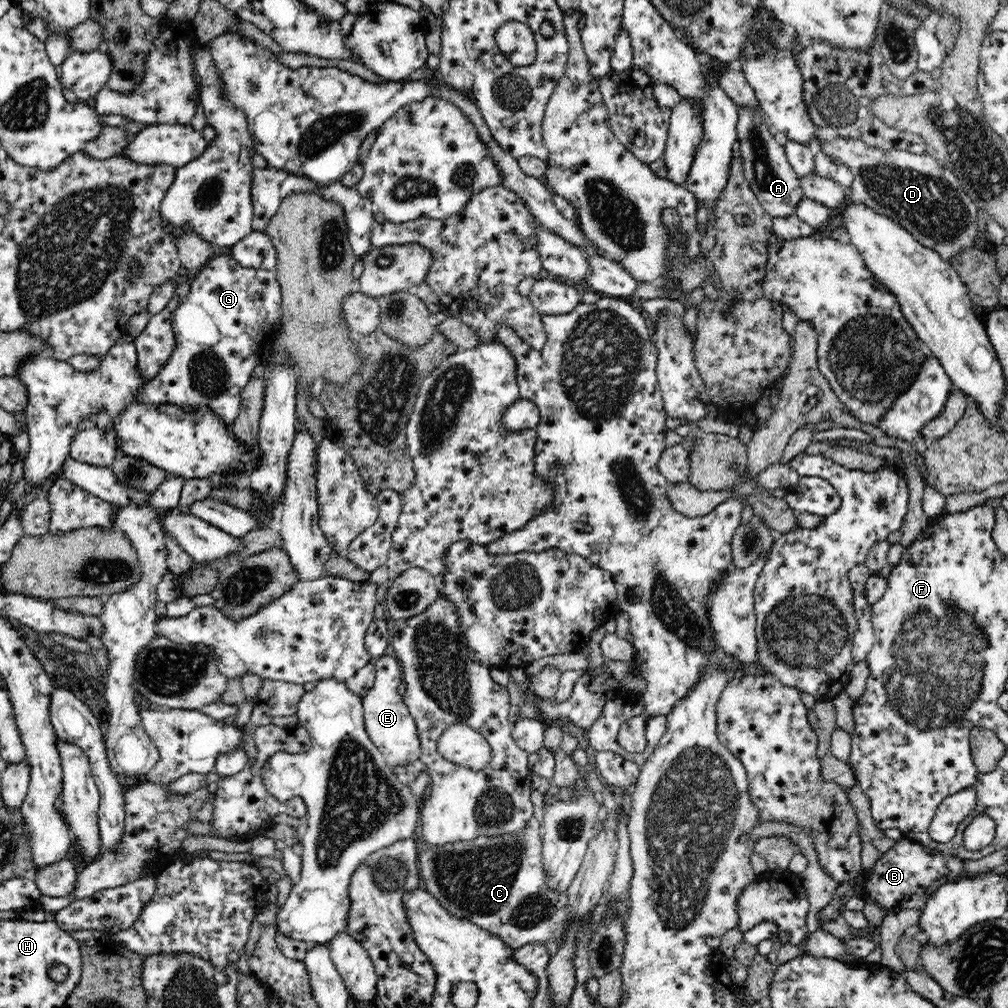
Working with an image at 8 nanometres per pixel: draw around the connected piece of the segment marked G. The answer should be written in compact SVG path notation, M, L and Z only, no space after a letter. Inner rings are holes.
M230 254L213 256L200 268L200 273L191 283L190 293L185 296L174 309L171 320L175 338L174 350L171 352L170 358L166 361L166 364L164 364L164 368L160 369L160 372L148 381L146 386L142 386L142 390L140 390L140 394L138 394L138 401L140 401L141 404L148 405L175 405L176 407L182 407L182 409L186 409L187 407L192 407L192 409L208 407L208 409L222 421L224 427L232 428L234 420L241 414L241 395L243 394L244 387L248 385L250 378L253 376L253 370L265 360L265 356L272 349L273 337L281 328L281 302L280 283L276 278L274 270L244 268L242 265L238 264Z

